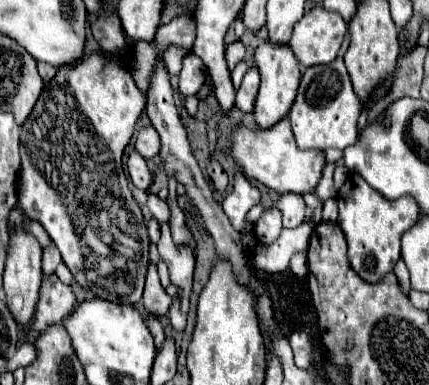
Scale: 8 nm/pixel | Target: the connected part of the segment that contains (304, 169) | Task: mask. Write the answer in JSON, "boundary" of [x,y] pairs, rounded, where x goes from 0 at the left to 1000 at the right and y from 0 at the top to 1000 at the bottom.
{"boundary":[[[657,306],[648,322],[639,322],[625,338],[578,338],[573,327],[559,327],[536,353],[536,400],[564,436],[564,447],[601,468],[606,478],[625,483],[629,494],[657,504],[657,499],[727,499],[737,478],[751,462],[751,442],[760,431],[760,400],[755,395],[704,395],[685,364],[676,312]]]}

